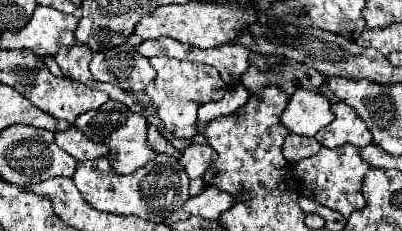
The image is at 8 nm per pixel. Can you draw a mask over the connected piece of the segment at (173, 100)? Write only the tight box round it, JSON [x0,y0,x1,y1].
[143,56,227,138]

